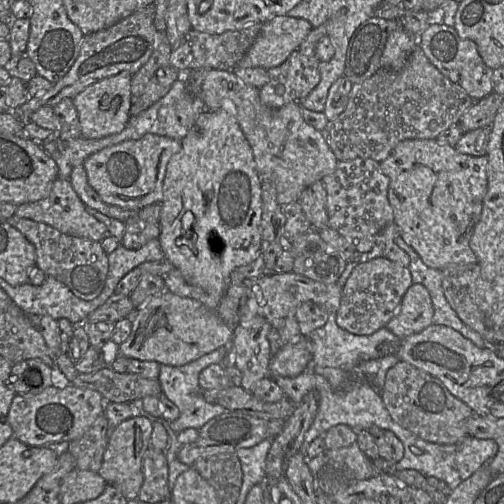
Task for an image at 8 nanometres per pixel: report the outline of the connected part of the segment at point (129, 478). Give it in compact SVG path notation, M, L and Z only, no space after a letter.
M135 416L121 422L109 437L99 474L115 486L127 500L138 498L144 482L143 458L152 445L153 423L146 416Z

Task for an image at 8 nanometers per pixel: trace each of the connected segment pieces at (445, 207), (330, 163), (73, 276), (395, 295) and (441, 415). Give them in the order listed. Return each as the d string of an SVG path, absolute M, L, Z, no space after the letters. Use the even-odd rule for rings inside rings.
M407 139L399 142L380 164L390 184L388 200L394 212L394 222L400 236L429 267L443 270L458 263L476 263L477 257L470 247L470 238L480 219L484 197L488 189L488 156L471 156L454 147L440 144L436 139Z
M198 69L198 70L204 70L203 79L202 79L203 83L200 90L200 97L203 99L206 109L212 111L224 109L236 118L242 132L244 133L247 141L249 142L252 148L254 160L256 163L257 171L260 176L261 182L271 182L275 186L277 192L277 201L281 206L285 206L292 202L297 202L300 194L306 187L310 186L316 181L321 181L324 176L334 172L334 170L338 165L338 160L336 156L328 146L322 133L304 121L301 114L301 106L298 103L290 102L279 108L271 108L262 104L262 102L260 101L258 88L245 84L240 78L235 76L232 70L220 70L220 69Z
M13 215L7 222L19 230L36 251L36 265L47 275L64 283L79 298L91 301L102 292L109 271L108 254L102 243L64 234L56 228Z
M384 256L358 264L343 287L340 307L336 313L337 325L356 335L370 335L386 327L412 284L409 268Z
M400 361L388 371L381 398L394 422L425 441L449 445L469 436L465 421L474 414L472 408L454 396L437 377L408 362Z

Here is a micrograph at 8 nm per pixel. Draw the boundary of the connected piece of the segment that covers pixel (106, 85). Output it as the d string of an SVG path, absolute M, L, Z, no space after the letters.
M121 71L89 85L72 99L78 112L82 138L99 139L117 134L126 127L132 106L132 76L129 71Z

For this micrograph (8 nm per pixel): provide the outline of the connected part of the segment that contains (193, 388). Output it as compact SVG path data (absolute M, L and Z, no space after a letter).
M229 346L220 347L204 356L183 366L160 366L160 374L158 380L161 385L162 392L167 398L173 402L180 411L178 419L173 420L171 430L177 434L188 428L200 429L211 419L228 411L221 405L208 403L203 397L204 389L199 384L199 375L206 367L212 364L223 364Z

